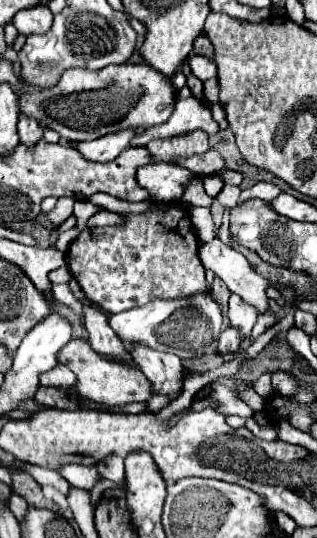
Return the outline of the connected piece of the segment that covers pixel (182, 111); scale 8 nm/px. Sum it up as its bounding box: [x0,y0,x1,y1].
[130,98,218,148]

